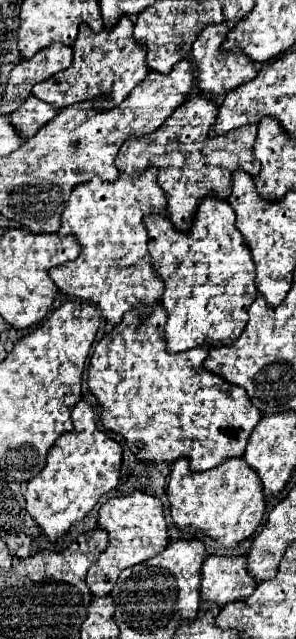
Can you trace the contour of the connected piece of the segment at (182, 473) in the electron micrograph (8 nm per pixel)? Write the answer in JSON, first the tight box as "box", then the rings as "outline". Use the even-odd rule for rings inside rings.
{"box":[166,458,264,550],"outline":[[[230,458],[222,462],[222,466],[206,472],[192,472],[188,460],[178,460],[172,464],[166,494],[178,530],[198,530],[228,550],[250,538],[260,526],[264,514],[264,494],[258,474],[254,474],[244,458]]]}

